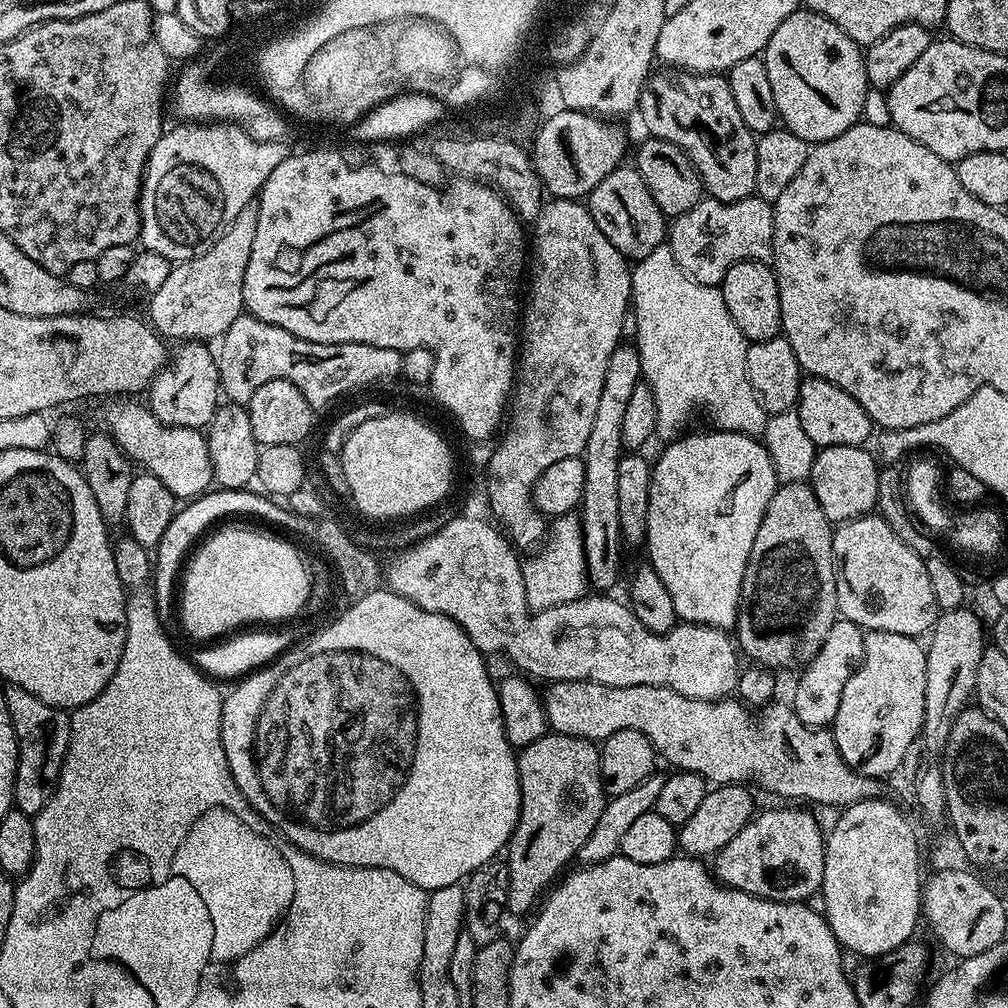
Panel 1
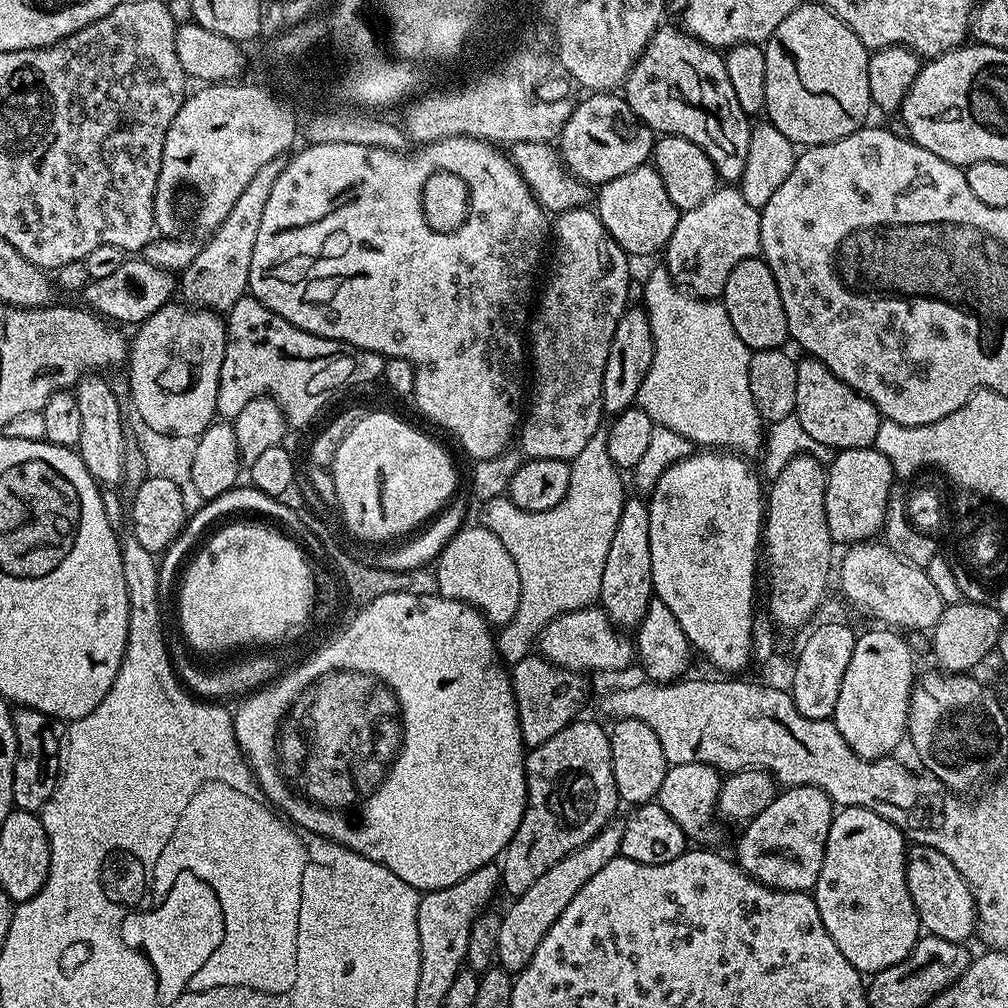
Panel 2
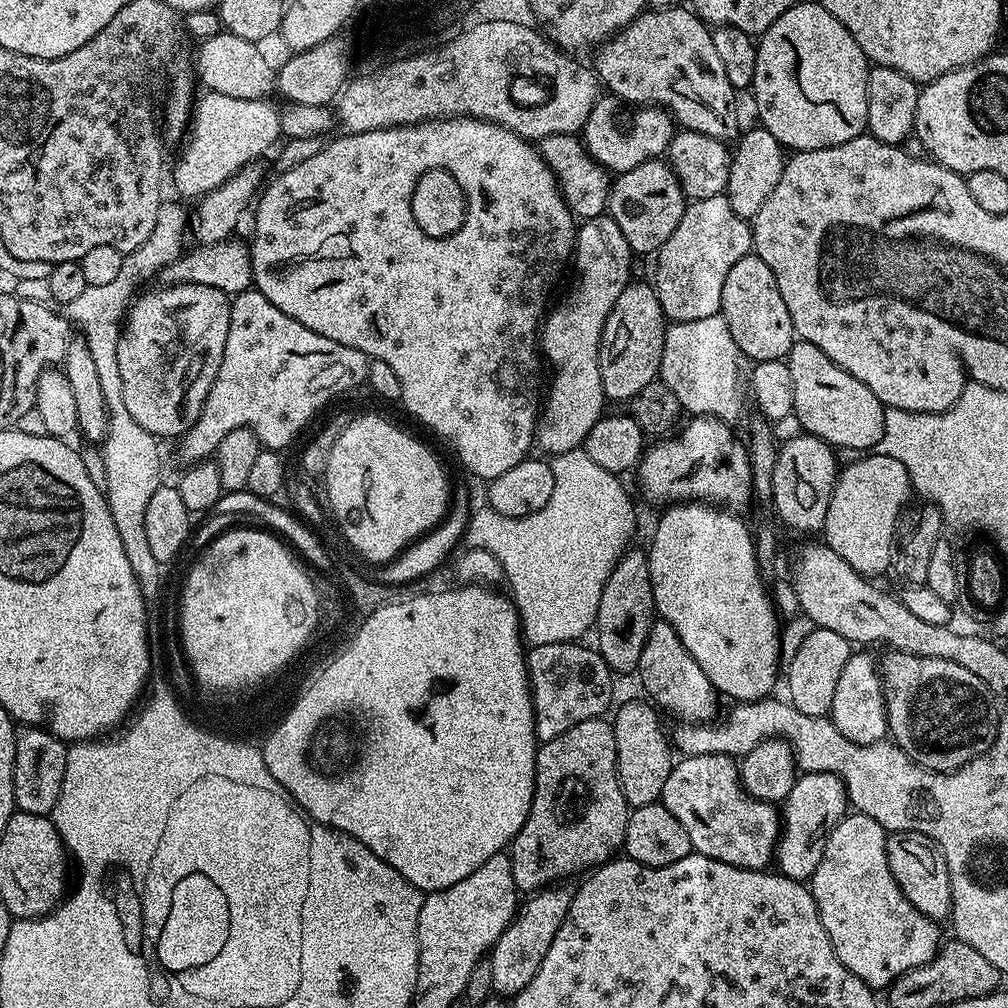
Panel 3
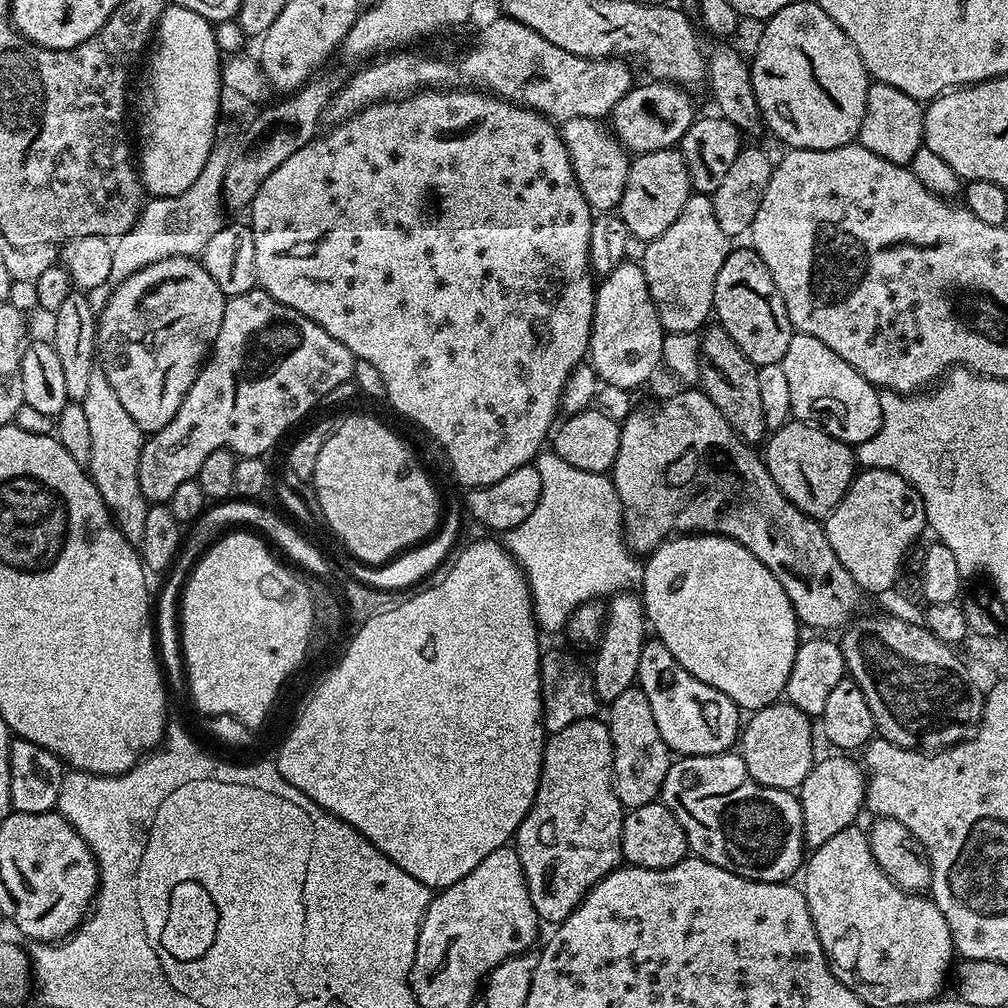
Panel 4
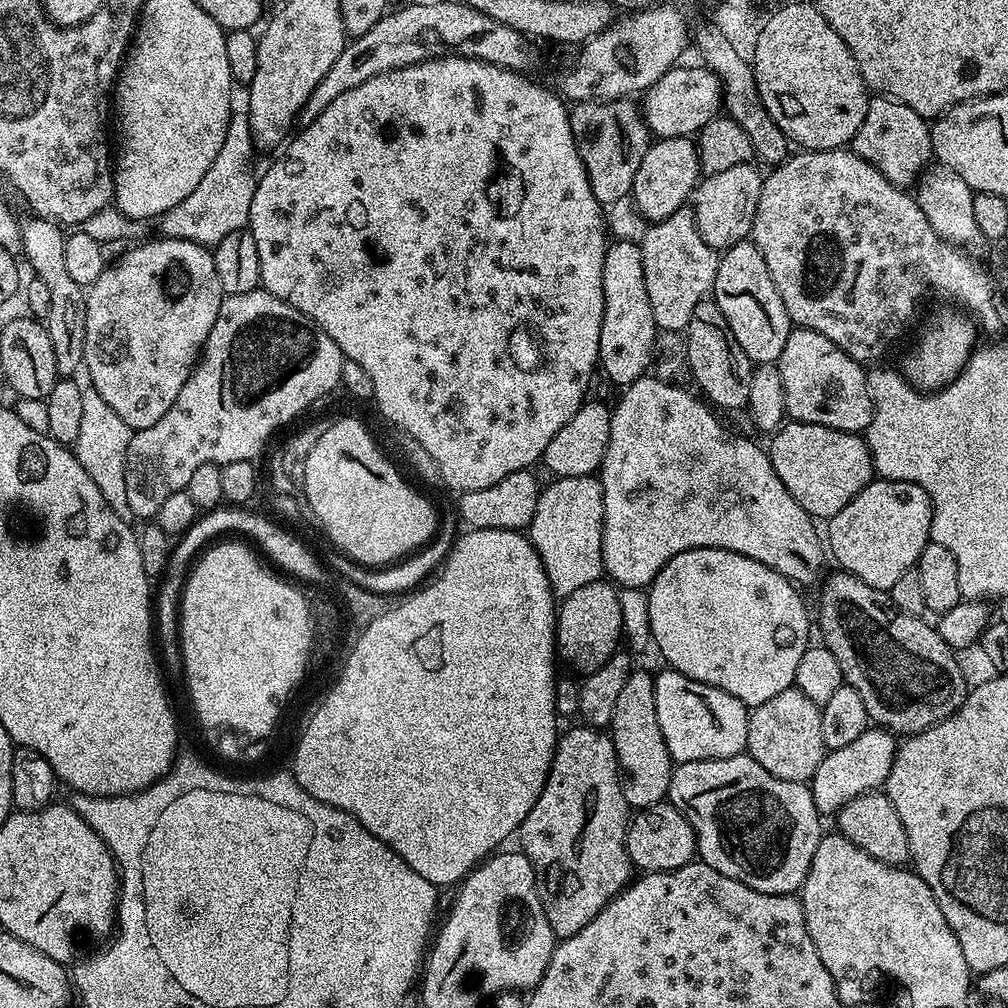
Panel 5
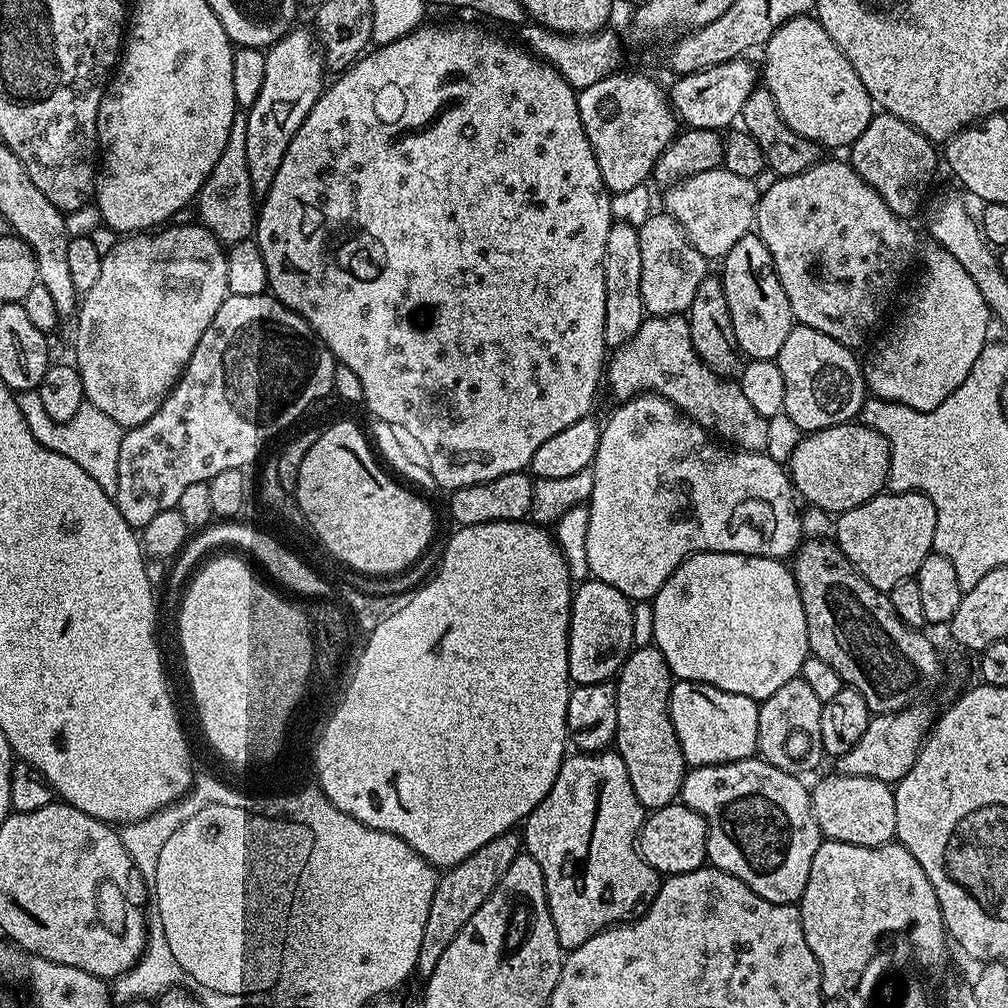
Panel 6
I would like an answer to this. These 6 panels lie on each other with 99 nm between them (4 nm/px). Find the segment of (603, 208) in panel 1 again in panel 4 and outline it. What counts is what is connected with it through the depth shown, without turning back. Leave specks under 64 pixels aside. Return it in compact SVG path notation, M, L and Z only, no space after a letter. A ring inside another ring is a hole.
M663 148L642 152L629 163L618 215L628 227L629 237L636 239L637 236L640 242L647 242L658 238L658 234L663 234L674 223L674 218L682 214L682 206L686 206L693 192L686 162L679 150Z

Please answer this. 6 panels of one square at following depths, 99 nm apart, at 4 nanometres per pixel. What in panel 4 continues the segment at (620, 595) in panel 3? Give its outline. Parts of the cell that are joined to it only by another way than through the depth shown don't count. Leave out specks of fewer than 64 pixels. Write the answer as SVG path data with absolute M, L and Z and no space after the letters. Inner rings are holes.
M625 590L615 593L607 601L604 625L600 639L595 645L596 661L591 661L590 671L596 697L601 702L610 702L622 694L622 690L636 684L638 658L642 658L642 646L646 639L646 617L643 599L635 591Z

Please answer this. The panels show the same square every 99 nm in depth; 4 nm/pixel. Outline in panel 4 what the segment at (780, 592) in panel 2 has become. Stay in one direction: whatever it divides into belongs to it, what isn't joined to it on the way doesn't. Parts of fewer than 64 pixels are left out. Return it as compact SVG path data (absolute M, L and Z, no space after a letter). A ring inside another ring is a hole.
M792 418L767 437L762 459L770 478L790 503L808 516L826 518L836 509L858 471L858 456L852 452L853 445L843 444L815 424Z

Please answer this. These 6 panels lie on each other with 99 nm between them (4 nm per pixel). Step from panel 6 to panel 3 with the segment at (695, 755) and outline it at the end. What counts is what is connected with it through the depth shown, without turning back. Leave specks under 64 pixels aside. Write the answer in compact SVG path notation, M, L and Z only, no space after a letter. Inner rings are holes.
M653 619L650 634L646 638L646 646L642 646L642 658L638 669L640 684L645 688L647 699L657 709L669 712L680 722L706 724L717 719L716 700L718 693L710 678L702 674L702 666L690 658L690 654L682 646L682 638L665 620Z

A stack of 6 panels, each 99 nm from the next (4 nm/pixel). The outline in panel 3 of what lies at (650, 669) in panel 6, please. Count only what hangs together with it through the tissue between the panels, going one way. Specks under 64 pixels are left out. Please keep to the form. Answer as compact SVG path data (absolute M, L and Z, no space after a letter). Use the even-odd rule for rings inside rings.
M644 698L628 700L618 708L615 709L616 717L611 717L610 723L614 730L616 773L622 794L629 809L657 803L663 797L666 778L670 778L674 763L674 748L670 743L669 733L666 728L664 732L660 725L661 713Z

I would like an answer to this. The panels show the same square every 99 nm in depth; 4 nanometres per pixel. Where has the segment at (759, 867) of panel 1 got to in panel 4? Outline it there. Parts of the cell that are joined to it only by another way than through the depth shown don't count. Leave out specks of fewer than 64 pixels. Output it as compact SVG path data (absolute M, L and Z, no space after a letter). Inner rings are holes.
M832 754L836 756L828 756L817 759L812 765L810 774L806 774L806 778L800 783L798 795L800 797L800 805L802 806L802 818L804 819L804 843L809 849L815 850L821 848L823 844L830 838L834 838L834 834L838 834L838 830L846 830L853 827L857 823L856 815L859 814L860 808L865 807L864 789L866 787L866 773L859 763L856 764L851 760L848 754Z

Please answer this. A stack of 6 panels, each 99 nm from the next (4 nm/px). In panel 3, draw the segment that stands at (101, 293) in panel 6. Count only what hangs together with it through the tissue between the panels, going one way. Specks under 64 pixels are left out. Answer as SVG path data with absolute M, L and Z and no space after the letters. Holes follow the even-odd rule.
M168 284L163 287L145 296L137 295L129 307L118 338L118 371L122 373L122 398L134 422L154 437L180 438L199 418L210 386L214 386L214 378L222 366L226 334L230 334L232 302L229 293L214 286Z

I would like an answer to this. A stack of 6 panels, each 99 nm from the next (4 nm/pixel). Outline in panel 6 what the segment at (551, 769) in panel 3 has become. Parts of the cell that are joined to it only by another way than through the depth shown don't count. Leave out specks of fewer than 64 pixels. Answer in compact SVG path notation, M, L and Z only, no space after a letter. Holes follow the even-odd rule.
M605 750L565 755L558 778L554 778L554 786L550 786L550 794L546 794L546 798L542 798L542 802L538 802L536 809L523 821L522 844L527 855L542 866L546 902L561 949L582 946L582 942L596 932L631 921L654 902L662 876L640 856L638 837L645 815L645 808L634 794L634 786L630 786L626 762L622 762L614 750Z

